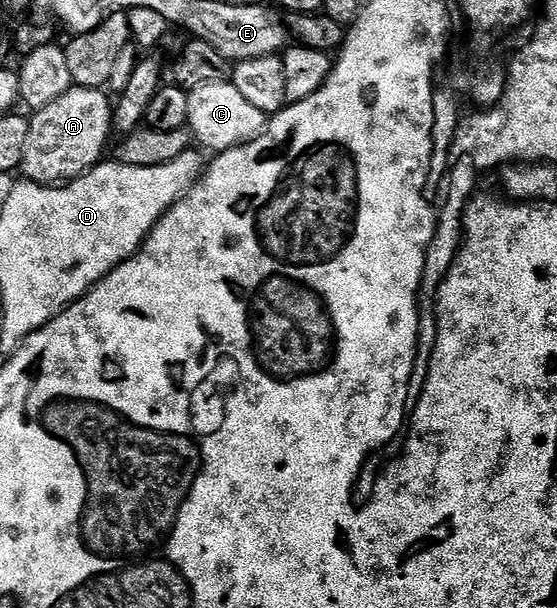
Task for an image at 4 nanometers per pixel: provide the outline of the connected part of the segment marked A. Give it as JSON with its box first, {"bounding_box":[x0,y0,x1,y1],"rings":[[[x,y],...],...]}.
{"bounding_box":[22,86,112,185],"rings":[[[72,86],[53,105],[30,116],[29,141],[25,141],[22,174],[32,183],[62,185],[80,179],[104,158],[107,138],[112,138],[112,100],[106,90],[98,87]]]}

